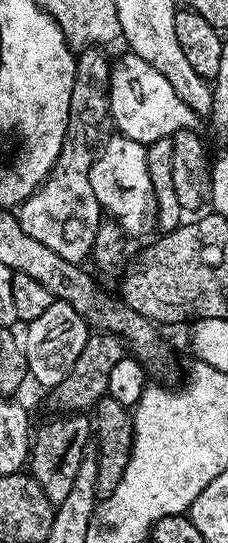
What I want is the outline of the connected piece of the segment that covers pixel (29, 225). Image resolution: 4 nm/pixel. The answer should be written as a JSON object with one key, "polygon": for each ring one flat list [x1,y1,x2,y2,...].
{"polygon":[[89,46,76,56,76,73,70,90,68,125,62,150,47,178,18,208,20,226,26,235,54,250,58,258,66,258,66,262,75,264,91,257,95,234,102,219,100,203,98,198,94,198,94,186,90,186,90,170,102,144,100,127,110,120,108,83,112,77,112,64,100,52,103,51,99,47]]}

